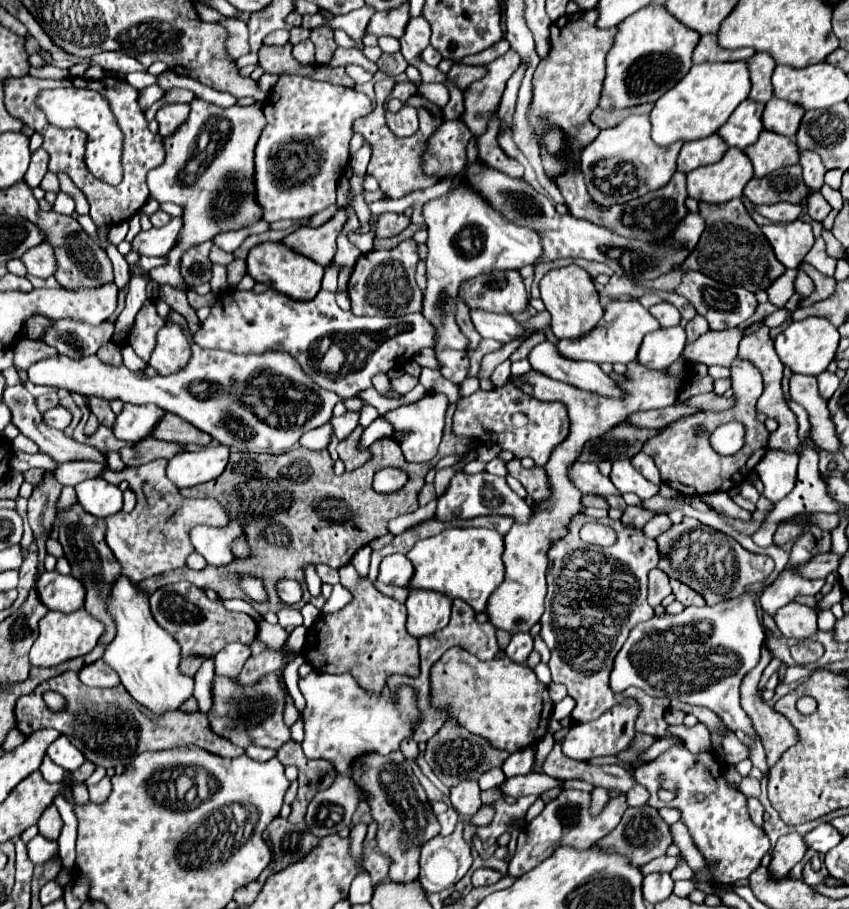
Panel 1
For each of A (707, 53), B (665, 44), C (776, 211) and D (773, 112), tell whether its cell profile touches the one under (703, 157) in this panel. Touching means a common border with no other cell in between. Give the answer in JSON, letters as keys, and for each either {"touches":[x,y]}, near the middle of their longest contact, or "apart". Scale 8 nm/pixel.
{"A":"apart","B":"apart","C":"apart","D":"apart"}

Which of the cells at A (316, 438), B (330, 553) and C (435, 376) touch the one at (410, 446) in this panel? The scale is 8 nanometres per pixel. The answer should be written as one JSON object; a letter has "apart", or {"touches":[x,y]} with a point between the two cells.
{"A":"apart","B":{"touches":[437,446]},"C":{"touches":[443,394]}}

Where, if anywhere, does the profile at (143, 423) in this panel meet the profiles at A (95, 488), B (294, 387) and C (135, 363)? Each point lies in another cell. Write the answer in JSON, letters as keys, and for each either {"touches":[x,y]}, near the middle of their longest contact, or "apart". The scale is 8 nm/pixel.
{"A":"apart","B":{"touches":[147,403]},"C":"apart"}

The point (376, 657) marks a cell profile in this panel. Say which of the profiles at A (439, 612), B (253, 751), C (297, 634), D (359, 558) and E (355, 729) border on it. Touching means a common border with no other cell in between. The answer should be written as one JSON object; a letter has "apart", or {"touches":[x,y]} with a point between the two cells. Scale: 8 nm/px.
{"A":{"touches":[405,624]},"B":"apart","C":{"touches":[304,640]},"D":{"touches":[357,571]},"E":{"touches":[350,676]}}

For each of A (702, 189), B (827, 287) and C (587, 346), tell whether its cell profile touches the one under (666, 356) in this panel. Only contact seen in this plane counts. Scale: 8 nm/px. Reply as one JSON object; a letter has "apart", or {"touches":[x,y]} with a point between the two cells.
{"A":"apart","B":"apart","C":{"touches":[642,341]}}

